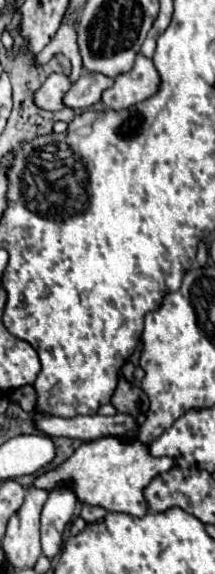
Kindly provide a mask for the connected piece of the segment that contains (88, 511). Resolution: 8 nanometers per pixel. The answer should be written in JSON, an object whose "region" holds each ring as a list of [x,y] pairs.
{"region":[[[83,504],[83,506],[81,506],[81,518],[83,518],[85,522],[97,522],[97,520],[101,520],[105,514],[107,514],[107,510],[101,508],[101,506],[89,506],[89,504]]]}

